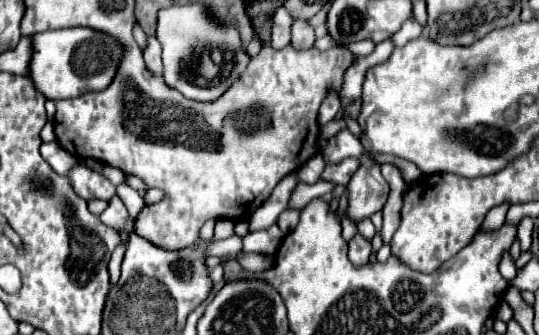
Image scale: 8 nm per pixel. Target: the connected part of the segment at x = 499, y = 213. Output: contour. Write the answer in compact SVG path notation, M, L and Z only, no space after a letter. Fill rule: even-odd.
M500 204L498 208L492 208L490 210L490 218L486 218L484 222L482 222L482 232L488 232L488 230L492 230L492 228L500 228L502 224L504 224L504 220L506 220L506 212L508 212L508 208L510 208L510 204Z

